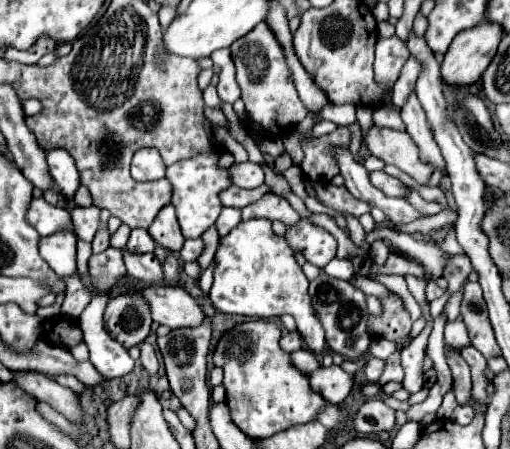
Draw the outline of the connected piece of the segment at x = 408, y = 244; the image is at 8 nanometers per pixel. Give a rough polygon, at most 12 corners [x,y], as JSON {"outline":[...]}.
{"outline":[[377,227],[365,235],[423,265],[423,279],[443,277],[449,255],[411,235]]}

